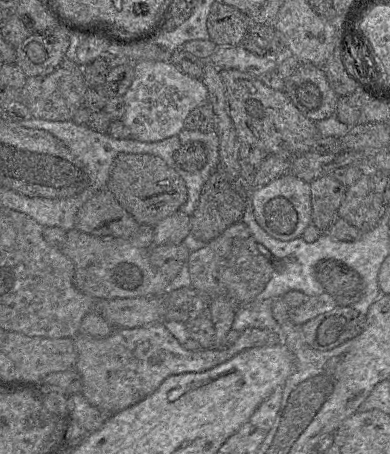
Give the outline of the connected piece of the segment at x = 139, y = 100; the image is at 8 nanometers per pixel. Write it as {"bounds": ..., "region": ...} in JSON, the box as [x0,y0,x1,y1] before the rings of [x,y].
{"bounds":[122,60,208,142],"region":[[[146,60],[135,62],[134,79],[123,95],[125,113],[122,122],[130,131],[131,137],[141,142],[156,142],[177,136],[184,129],[189,113],[208,101],[208,91],[201,79],[191,77],[175,67],[170,61]]]}

